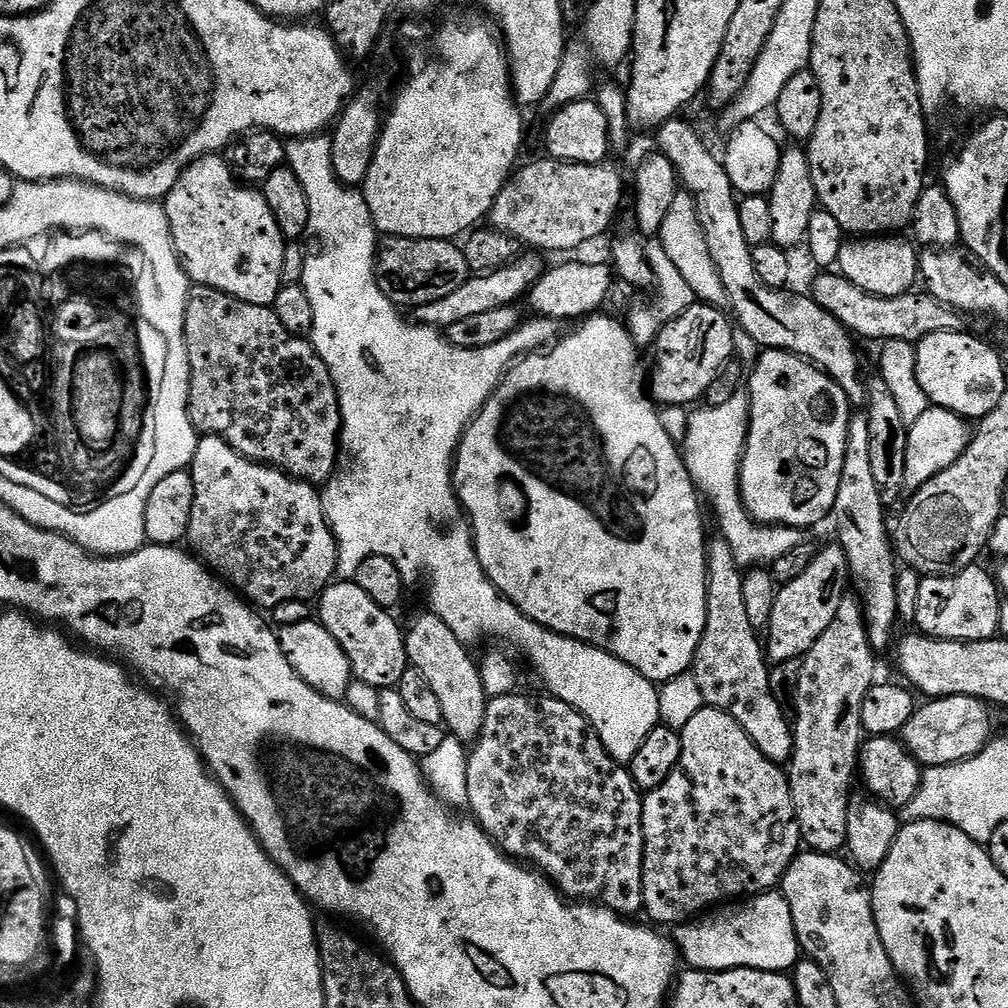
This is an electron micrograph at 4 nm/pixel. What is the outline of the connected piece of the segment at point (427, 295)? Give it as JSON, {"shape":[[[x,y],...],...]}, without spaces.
{"shape":[[[384,236],[376,249],[376,279],[393,304],[404,310],[415,310],[447,298],[469,278],[470,269],[464,257],[464,249],[452,240]]]}

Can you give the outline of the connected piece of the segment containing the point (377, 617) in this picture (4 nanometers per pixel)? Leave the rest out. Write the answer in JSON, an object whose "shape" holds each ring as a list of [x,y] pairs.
{"shape":[[[350,580],[333,582],[318,597],[318,619],[330,634],[334,634],[334,642],[342,646],[342,650],[352,666],[353,677],[373,690],[396,688],[402,674],[410,667],[408,651],[404,641],[405,629],[400,628],[393,613],[387,608],[378,606],[362,586]]]}

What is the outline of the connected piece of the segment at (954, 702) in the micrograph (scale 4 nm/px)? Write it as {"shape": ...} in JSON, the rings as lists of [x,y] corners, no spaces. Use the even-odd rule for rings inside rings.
{"shape":[[[938,696],[924,703],[917,707],[916,713],[898,736],[909,754],[925,769],[969,760],[993,739],[992,716],[985,701],[973,696]]]}

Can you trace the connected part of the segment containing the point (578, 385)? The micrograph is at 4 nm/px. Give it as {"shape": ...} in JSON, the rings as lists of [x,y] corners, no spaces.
{"shape":[[[593,314],[593,315],[591,315],[591,316],[589,316],[589,317],[587,317],[587,319],[585,319],[585,320],[584,320],[584,321],[583,321],[583,323],[581,323],[581,324],[580,324],[580,325],[579,325],[579,326],[576,326],[576,327],[580,327],[580,326],[581,326],[581,328],[576,328],[576,329],[574,329],[574,330],[573,330],[573,332],[572,332],[572,333],[570,333],[570,334],[569,334],[569,336],[568,336],[568,333],[567,333],[567,335],[565,335],[565,336],[564,336],[564,337],[563,337],[563,338],[561,338],[561,339],[559,339],[559,340],[557,340],[557,341],[555,341],[555,343],[553,343],[553,344],[552,344],[552,345],[551,345],[551,347],[549,347],[549,348],[548,348],[548,349],[547,349],[547,350],[537,350],[537,351],[535,351],[535,352],[530,352],[530,353],[528,353],[528,355],[527,355],[527,356],[525,356],[525,357],[523,357],[523,358],[521,358],[521,359],[519,359],[519,360],[517,360],[517,361],[515,361],[515,363],[513,363],[513,365],[512,365],[512,367],[511,367],[511,368],[509,368],[509,369],[508,369],[508,371],[507,371],[507,372],[505,372],[505,373],[504,373],[504,378],[503,378],[503,380],[501,380],[501,382],[500,382],[500,384],[499,384],[499,386],[497,386],[497,387],[496,387],[496,390],[495,390],[495,392],[493,392],[493,393],[492,393],[492,396],[491,396],[491,398],[490,398],[490,399],[489,399],[489,400],[487,400],[487,401],[486,401],[486,403],[484,403],[484,405],[483,405],[483,406],[482,406],[482,410],[481,410],[481,411],[480,411],[480,413],[478,413],[478,415],[477,415],[477,416],[476,416],[476,417],[475,417],[475,418],[474,418],[474,419],[473,419],[473,420],[471,420],[471,421],[470,421],[470,422],[469,422],[469,423],[468,423],[468,428],[467,428],[467,429],[466,429],[466,431],[465,431],[465,432],[464,432],[464,437],[463,437],[463,438],[462,438],[462,439],[461,439],[461,440],[460,440],[460,449],[458,449],[458,451],[456,451],[456,463],[455,463],[455,464],[453,464],[453,466],[452,466],[452,485],[454,485],[454,486],[455,486],[455,488],[456,488],[456,496],[457,496],[457,497],[458,497],[458,498],[459,498],[459,500],[460,500],[460,507],[461,507],[461,508],[463,508],[463,509],[464,509],[464,511],[465,511],[465,513],[466,513],[466,516],[467,516],[467,519],[468,519],[468,520],[469,520],[469,521],[470,521],[470,527],[471,527],[471,530],[472,530],[472,535],[473,535],[473,537],[474,537],[474,539],[475,539],[475,541],[476,541],[476,553],[477,553],[477,554],[478,554],[478,562],[482,562],[482,570],[483,570],[483,571],[484,571],[484,573],[486,573],[486,575],[488,575],[488,577],[489,577],[489,578],[490,578],[490,582],[491,582],[491,583],[492,583],[492,585],[493,585],[493,586],[495,586],[495,588],[496,588],[496,589],[498,589],[498,591],[500,591],[500,595],[501,595],[501,596],[504,596],[504,597],[505,597],[505,598],[506,598],[506,599],[507,599],[507,600],[508,600],[508,601],[509,601],[509,602],[511,602],[511,604],[513,604],[513,605],[514,605],[514,606],[518,606],[518,610],[522,610],[522,614],[526,614],[526,615],[527,615],[527,616],[529,616],[529,618],[530,618],[530,619],[531,619],[531,620],[533,620],[533,621],[534,621],[534,622],[538,622],[538,623],[539,623],[539,624],[541,624],[541,625],[542,625],[542,626],[546,626],[546,627],[547,627],[547,628],[549,628],[549,629],[550,629],[550,630],[554,630],[554,631],[555,631],[555,632],[557,632],[557,633],[558,633],[558,634],[562,634],[562,635],[563,635],[563,636],[569,636],[569,637],[570,637],[570,638],[574,638],[574,639],[575,639],[575,640],[581,640],[581,641],[582,641],[582,642],[583,642],[583,644],[593,644],[593,645],[594,645],[594,646],[595,646],[595,647],[596,647],[596,648],[601,648],[601,649],[602,649],[602,650],[606,650],[606,651],[607,651],[607,652],[608,652],[608,653],[609,653],[609,654],[610,654],[610,655],[612,655],[612,656],[613,656],[613,657],[614,657],[614,658],[618,658],[618,659],[619,659],[619,660],[621,660],[621,661],[622,661],[622,662],[626,662],[626,666],[630,666],[630,667],[631,667],[631,668],[633,668],[633,670],[635,670],[635,671],[636,671],[636,672],[637,672],[637,673],[638,673],[638,674],[642,674],[642,675],[643,675],[643,676],[645,676],[645,678],[646,678],[646,679],[647,679],[647,680],[650,680],[650,681],[653,681],[653,682],[663,682],[663,681],[666,681],[666,680],[669,680],[669,679],[670,679],[670,678],[674,678],[674,677],[675,677],[675,676],[677,676],[677,675],[678,675],[678,674],[682,674],[682,673],[683,673],[683,672],[686,672],[686,671],[689,671],[689,669],[691,669],[691,667],[692,667],[692,662],[693,662],[693,660],[695,660],[695,659],[696,659],[696,651],[697,651],[697,650],[698,650],[698,646],[699,646],[699,645],[700,645],[700,639],[701,639],[701,638],[702,638],[702,634],[703,634],[703,633],[704,633],[704,627],[705,627],[705,626],[706,626],[706,618],[707,618],[707,617],[708,617],[708,615],[707,615],[707,614],[706,614],[706,590],[707,590],[707,589],[708,589],[708,545],[707,545],[707,543],[706,543],[706,535],[705,535],[705,536],[704,536],[704,516],[703,516],[703,514],[702,514],[702,513],[700,513],[700,504],[701,504],[701,508],[702,508],[702,500],[701,500],[701,497],[700,497],[700,496],[699,496],[699,495],[698,495],[698,489],[697,489],[697,487],[696,487],[696,485],[695,485],[695,484],[693,484],[693,482],[692,482],[692,479],[691,479],[691,478],[690,478],[690,474],[689,474],[689,473],[688,473],[688,471],[687,471],[687,470],[686,470],[686,466],[685,466],[685,465],[684,465],[684,458],[683,458],[683,455],[682,455],[682,452],[681,452],[681,449],[680,449],[680,448],[679,448],[679,447],[678,447],[678,444],[677,444],[677,441],[676,441],[676,444],[675,444],[675,442],[674,442],[674,441],[672,441],[672,436],[671,436],[671,434],[670,434],[670,433],[668,433],[668,432],[667,432],[667,430],[666,430],[666,429],[664,429],[664,424],[663,424],[663,422],[662,422],[662,421],[660,421],[660,416],[659,416],[659,414],[658,414],[658,413],[656,413],[656,411],[658,411],[658,408],[657,408],[657,405],[656,405],[656,404],[655,404],[655,403],[653,403],[653,401],[652,401],[652,400],[651,400],[651,399],[650,399],[650,396],[649,396],[649,393],[648,393],[648,392],[647,392],[647,391],[646,391],[646,384],[645,384],[645,381],[644,381],[644,384],[643,384],[643,382],[642,382],[642,381],[640,381],[640,360],[639,360],[639,358],[638,358],[638,357],[636,357],[636,352],[637,352],[637,353],[638,353],[638,345],[637,345],[637,344],[635,344],[635,343],[634,343],[634,342],[633,342],[633,341],[632,341],[632,335],[630,335],[630,334],[629,334],[629,332],[628,332],[628,330],[627,330],[627,327],[625,327],[625,325],[624,325],[624,324],[623,324],[623,323],[621,323],[621,321],[620,321],[620,324],[619,324],[619,322],[618,322],[618,321],[616,321],[616,320],[611,320],[611,318],[610,318],[610,317],[608,317],[608,316],[604,316],[604,315],[605,315],[605,314]]]}

